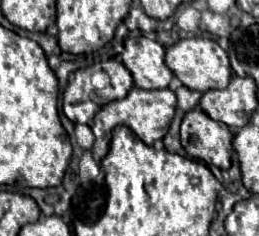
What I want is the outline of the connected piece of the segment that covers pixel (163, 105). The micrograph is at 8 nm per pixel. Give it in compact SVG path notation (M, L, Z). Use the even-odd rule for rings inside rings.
M132 87L132 91L120 99L120 101L110 101L108 105L104 105L100 109L100 113L94 119L94 135L96 135L96 143L94 143L94 159L100 161L110 145L110 133L116 125L126 125L130 127L146 145L154 145L154 141L162 139L168 133L170 121L174 117L174 109L176 109L176 95L170 89L158 89L158 91L146 91L140 87Z

